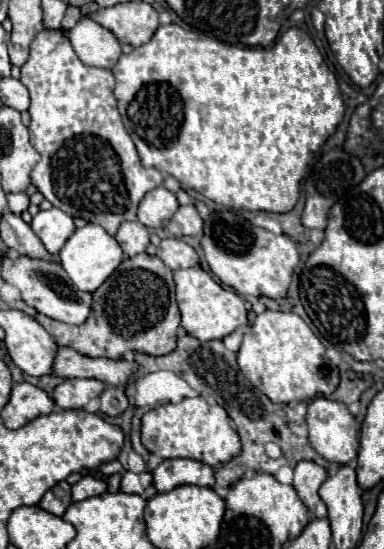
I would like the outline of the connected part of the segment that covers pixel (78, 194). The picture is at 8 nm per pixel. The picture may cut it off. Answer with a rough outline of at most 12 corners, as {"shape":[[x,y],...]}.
{"shape":[[64,33],[32,41],[32,183],[116,235],[158,169],[140,163],[112,71]]}

